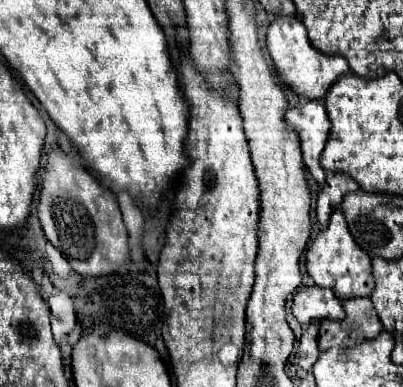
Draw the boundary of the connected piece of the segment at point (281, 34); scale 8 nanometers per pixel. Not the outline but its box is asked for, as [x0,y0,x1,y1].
[266,17,350,99]

